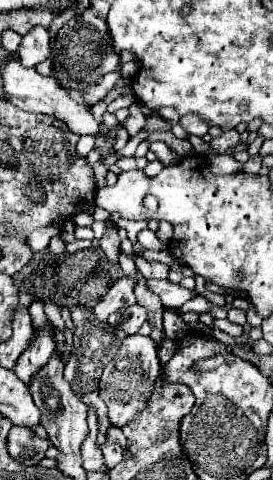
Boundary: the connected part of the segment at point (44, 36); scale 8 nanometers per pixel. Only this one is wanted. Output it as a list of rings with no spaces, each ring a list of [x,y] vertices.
[[[33,28],[29,34],[25,34],[17,54],[19,54],[21,64],[25,64],[25,68],[35,68],[43,60],[47,60],[49,58],[49,34],[47,34],[47,30]]]

